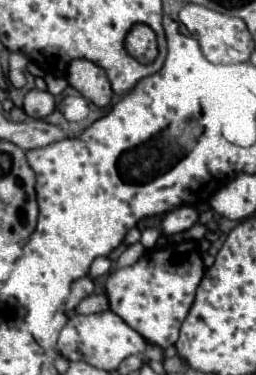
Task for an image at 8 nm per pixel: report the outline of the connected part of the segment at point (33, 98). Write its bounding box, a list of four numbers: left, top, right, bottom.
[24,89,54,119]

